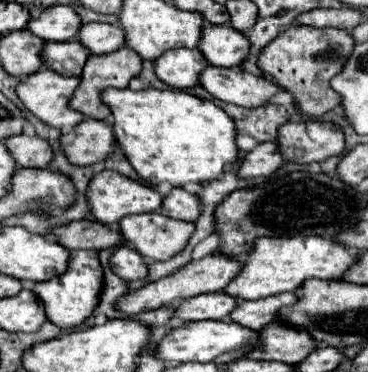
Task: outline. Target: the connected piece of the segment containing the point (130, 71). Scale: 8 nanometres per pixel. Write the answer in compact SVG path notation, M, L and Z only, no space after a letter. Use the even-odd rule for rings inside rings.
M123 46L111 54L101 54L101 56L89 56L89 62L83 68L81 74L81 84L77 86L73 98L71 98L71 106L79 112L83 112L85 116L97 118L97 120L111 120L111 110L109 106L105 106L105 102L101 102L101 92L105 88L127 88L129 80L133 80L137 74L141 74L143 70L143 60L141 56L137 56L137 52L129 46Z

